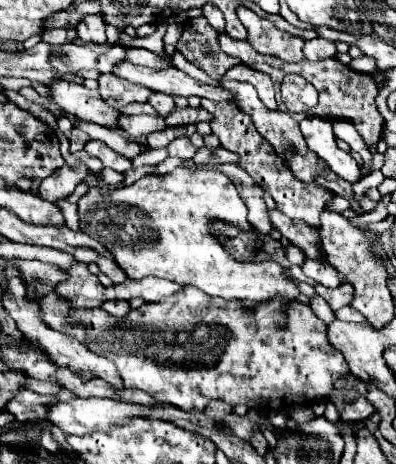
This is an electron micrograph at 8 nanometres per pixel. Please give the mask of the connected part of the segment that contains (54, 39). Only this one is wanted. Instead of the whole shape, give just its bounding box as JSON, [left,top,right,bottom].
[42,26,73,45]

